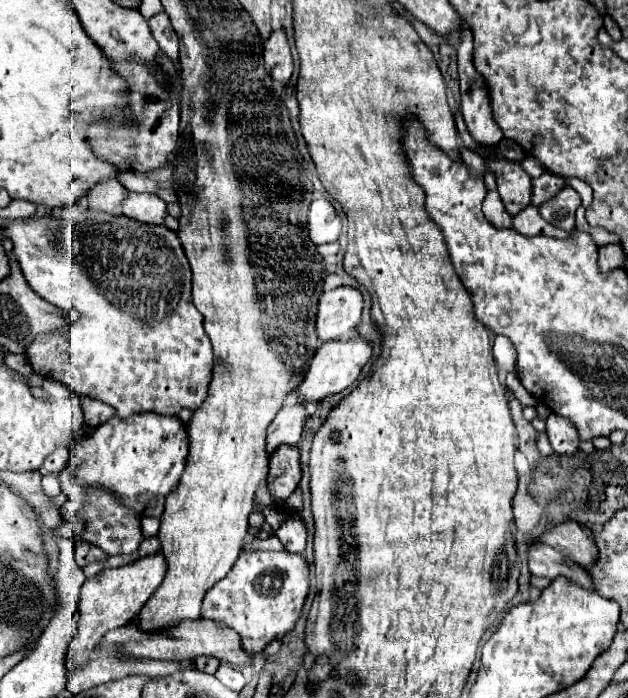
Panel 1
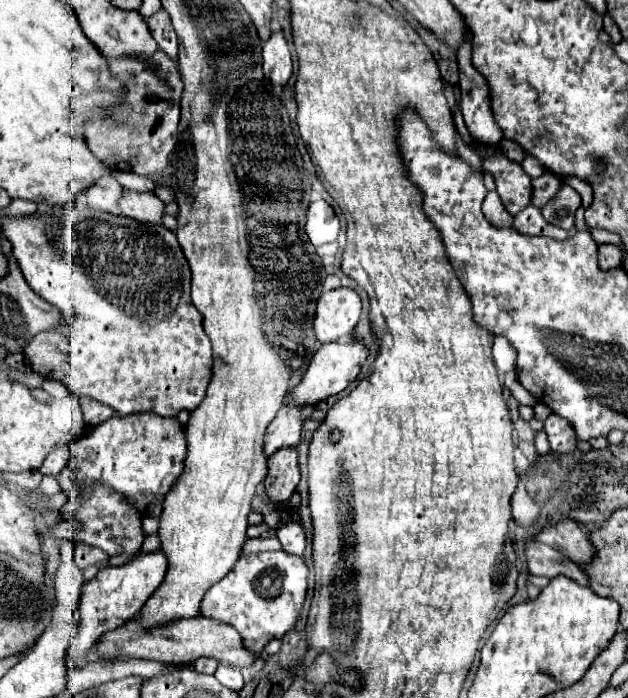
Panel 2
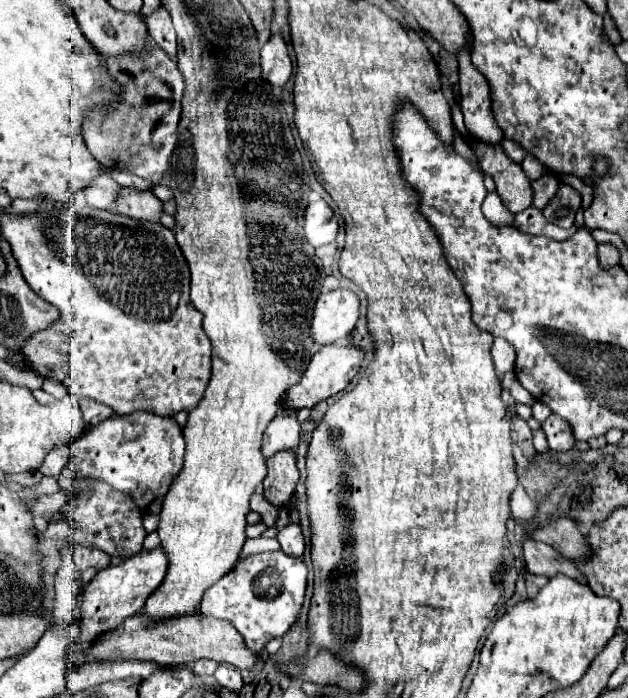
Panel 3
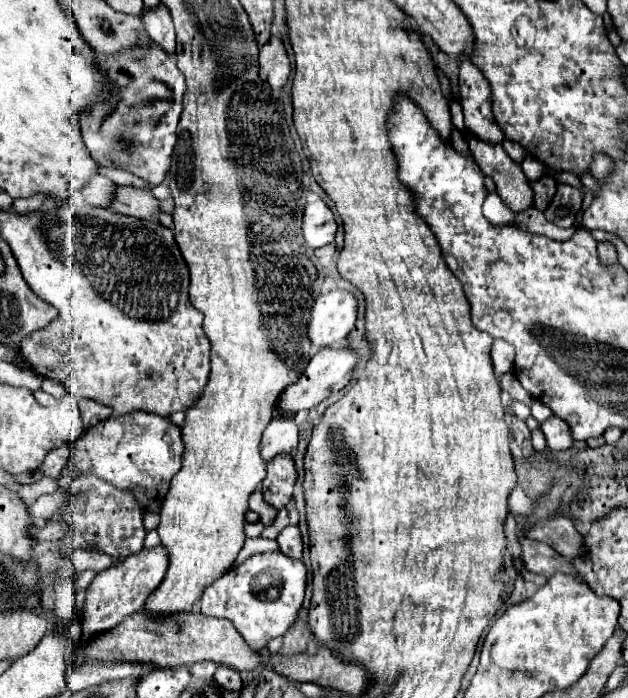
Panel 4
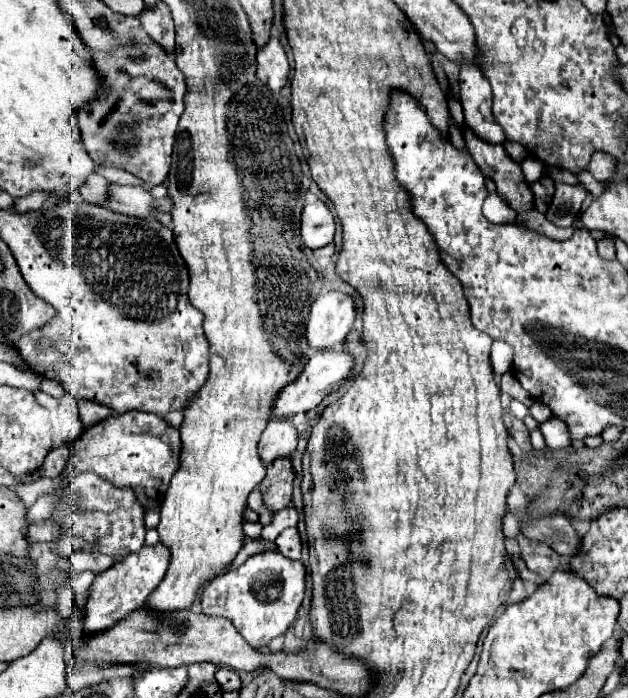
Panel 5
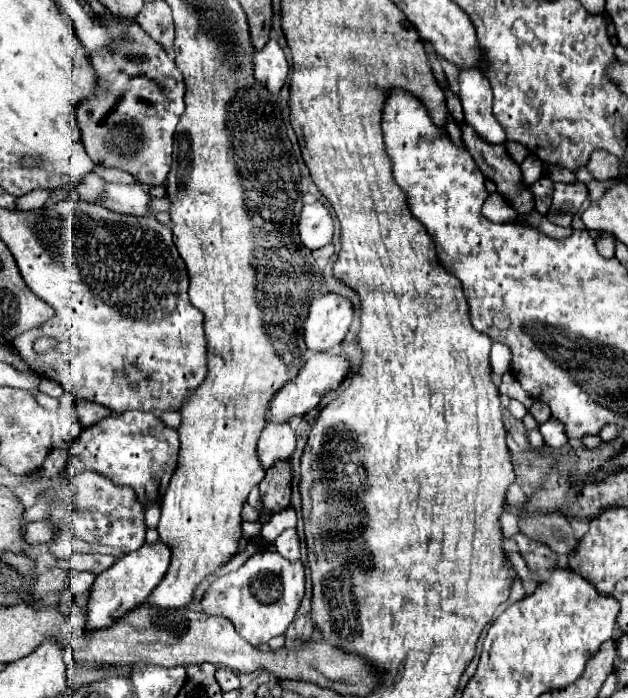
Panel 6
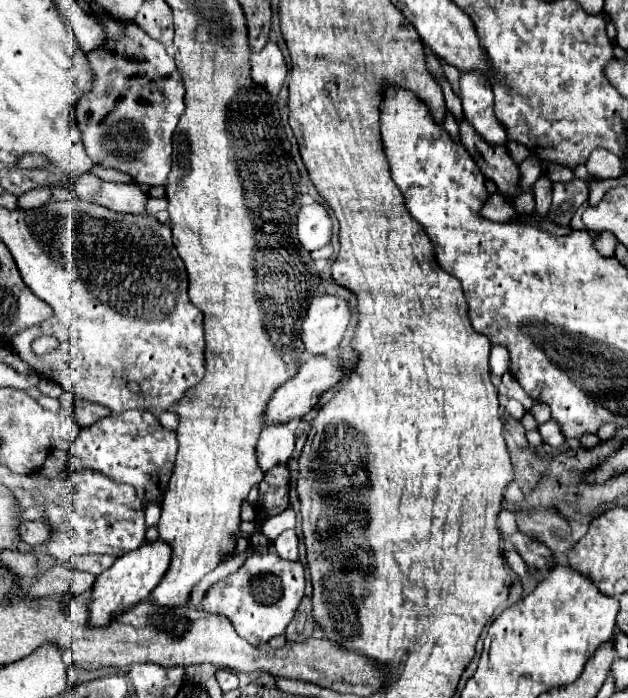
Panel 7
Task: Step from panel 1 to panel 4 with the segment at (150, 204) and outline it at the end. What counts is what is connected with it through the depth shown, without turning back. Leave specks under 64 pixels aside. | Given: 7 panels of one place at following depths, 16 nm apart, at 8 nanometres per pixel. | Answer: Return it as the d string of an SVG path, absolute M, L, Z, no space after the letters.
M128 186L116 188L114 208L116 212L138 220L158 220L158 214L160 214L160 204L150 190L128 188Z

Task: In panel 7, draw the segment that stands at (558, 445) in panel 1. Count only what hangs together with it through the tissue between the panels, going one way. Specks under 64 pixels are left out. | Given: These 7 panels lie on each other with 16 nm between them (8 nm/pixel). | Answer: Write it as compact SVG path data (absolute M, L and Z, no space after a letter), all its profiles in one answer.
M548 420L548 422L540 424L538 430L540 430L540 434L542 434L542 438L544 438L544 442L546 442L548 446L560 448L562 444L566 444L566 436L562 434L562 428L558 426L558 422Z

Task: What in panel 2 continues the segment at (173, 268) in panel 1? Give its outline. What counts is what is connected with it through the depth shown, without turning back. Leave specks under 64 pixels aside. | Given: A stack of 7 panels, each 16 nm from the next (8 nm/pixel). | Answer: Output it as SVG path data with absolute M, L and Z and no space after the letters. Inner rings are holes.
M72 206L56 216L4 218L2 234L12 242L12 252L26 282L38 296L58 306L66 320L60 328L38 334L24 348L34 372L64 382L76 396L96 398L112 406L118 416L130 416L132 412L176 416L182 408L198 408L212 378L212 346L202 328L202 316L190 300L190 266L172 230L162 224L144 224L88 206ZM72 312L78 314L76 320L72 320Z

